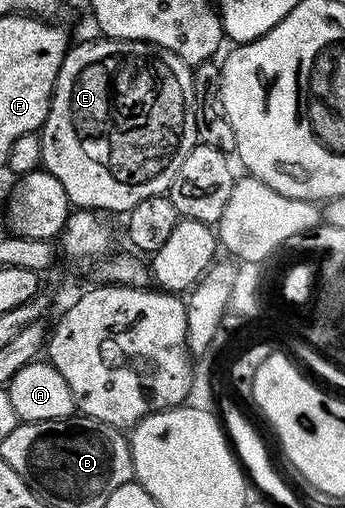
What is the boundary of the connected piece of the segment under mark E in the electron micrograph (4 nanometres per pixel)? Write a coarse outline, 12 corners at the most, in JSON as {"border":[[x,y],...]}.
{"border":[[143,40],[67,51],[40,129],[75,209],[169,193],[194,73]]}

